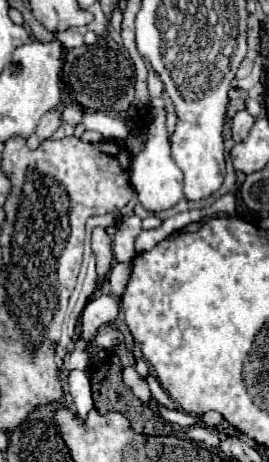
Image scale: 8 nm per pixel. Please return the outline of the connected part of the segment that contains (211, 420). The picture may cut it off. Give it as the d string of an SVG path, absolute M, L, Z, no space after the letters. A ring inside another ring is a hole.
M207 411L207 413L201 417L201 421L203 421L211 431L219 431L217 425L223 421L223 416L217 411Z

